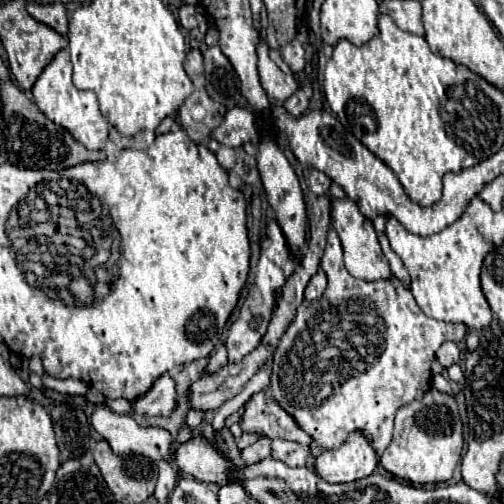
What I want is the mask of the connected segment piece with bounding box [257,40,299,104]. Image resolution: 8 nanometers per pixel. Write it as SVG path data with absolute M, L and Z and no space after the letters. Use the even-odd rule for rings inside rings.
M265 40L259 42L257 48L257 56L259 56L259 78L261 78L261 86L265 88L265 92L269 94L271 100L275 102L285 102L291 94L295 94L299 90L297 80L291 74L283 74L275 62L269 58L269 48L265 44Z

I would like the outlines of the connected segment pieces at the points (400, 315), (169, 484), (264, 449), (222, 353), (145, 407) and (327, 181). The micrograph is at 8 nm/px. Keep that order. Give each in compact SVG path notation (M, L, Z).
M329 230L321 266L329 280L327 290L323 300L303 302L297 310L297 318L283 334L273 358L271 394L277 404L295 418L301 430L305 430L321 448L337 448L343 444L349 432L361 430L371 438L377 454L381 456L391 442L397 408L421 398L425 390L431 388L429 366L435 358L435 352L447 340L463 340L467 328L465 324L447 324L425 316L411 290L395 276L377 282L353 278L345 270L343 248L335 230Z
M159 460L157 462L157 470L159 470L159 478L157 478L157 488L155 488L153 496L159 502L167 502L171 490L175 488L177 476L175 476L175 470L173 470L173 466L171 466L169 460Z
M269 438L257 440L253 446L245 448L245 450L241 452L241 456L243 456L243 462L245 462L247 466L253 466L253 462L261 462L261 460L269 458L269 456L271 456L271 440L269 440Z
M219 346L219 348L217 348L217 352L209 358L209 364L207 364L207 368L205 368L205 370L207 370L207 372L215 372L215 370L219 370L221 366L225 366L225 364L227 364L227 360L225 360L225 358L227 358L227 350L225 350L225 346Z
M163 374L155 380L153 388L133 402L135 414L145 416L169 416L177 406L177 388L171 374Z
M311 170L311 176L309 176L309 188L315 196L321 196L321 194L329 194L329 186L331 186L331 178L319 170Z

